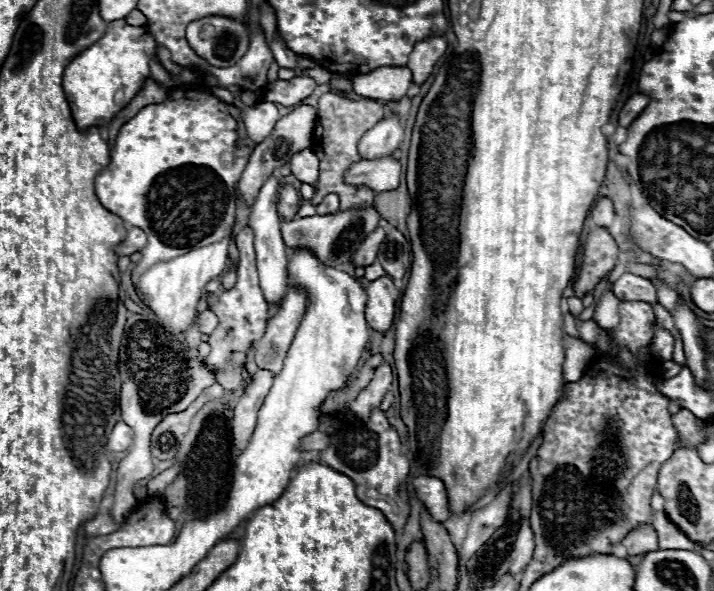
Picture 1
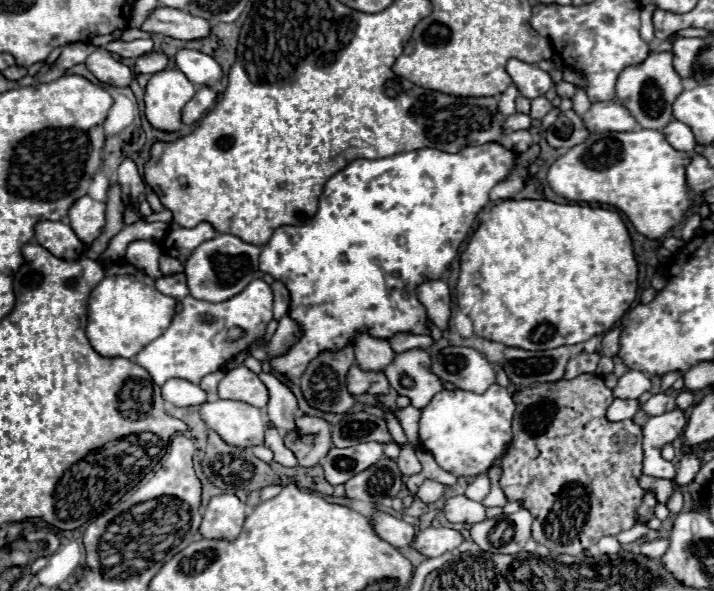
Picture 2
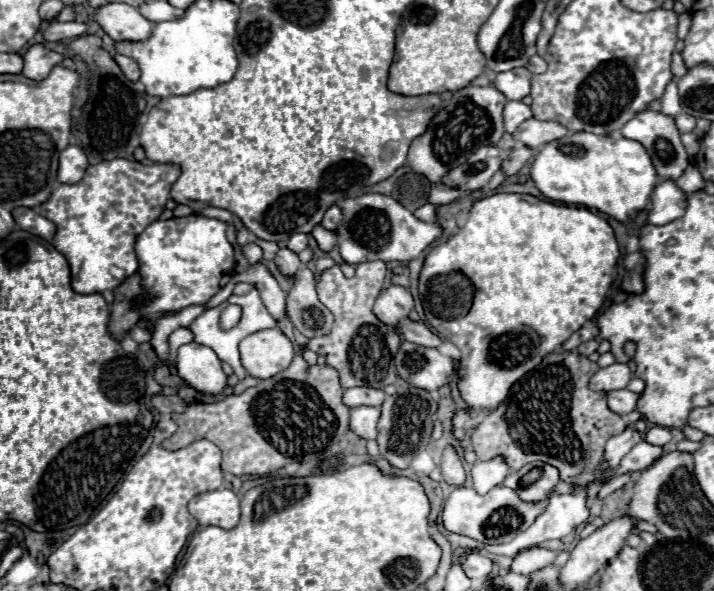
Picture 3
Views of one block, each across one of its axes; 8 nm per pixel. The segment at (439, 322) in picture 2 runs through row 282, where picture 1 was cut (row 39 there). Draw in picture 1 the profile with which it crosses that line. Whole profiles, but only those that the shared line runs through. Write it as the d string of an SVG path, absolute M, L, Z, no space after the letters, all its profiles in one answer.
M430 36L420 40L414 46L406 66L412 70L412 80L416 84L422 84L430 76L438 58L446 52L446 48L448 48L448 42L444 36Z

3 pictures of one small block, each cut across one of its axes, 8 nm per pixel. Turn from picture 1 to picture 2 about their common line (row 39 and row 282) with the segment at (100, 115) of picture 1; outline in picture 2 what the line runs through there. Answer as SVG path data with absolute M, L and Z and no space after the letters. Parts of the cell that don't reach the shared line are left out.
M126 260L104 264L104 272L104 280L90 296L86 336L100 356L130 360L170 326L176 300L160 294L154 288L154 280Z

